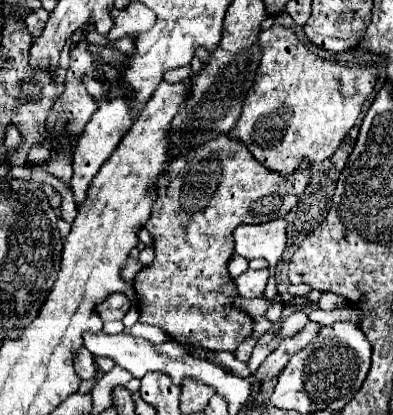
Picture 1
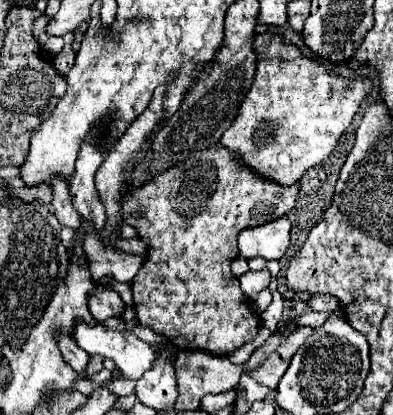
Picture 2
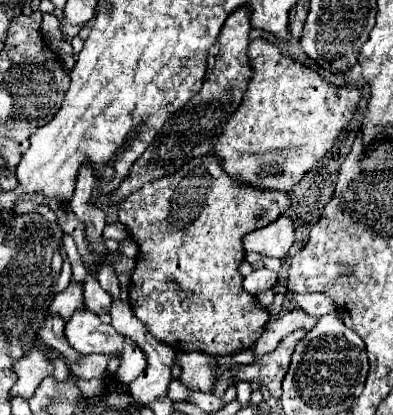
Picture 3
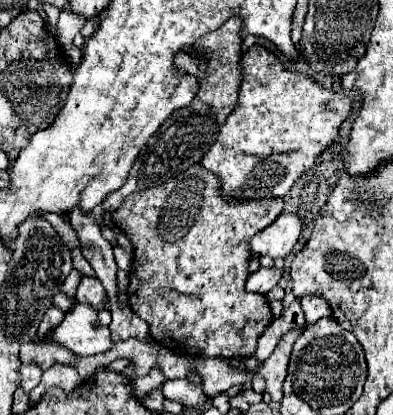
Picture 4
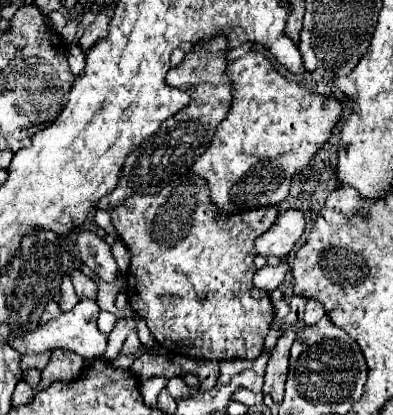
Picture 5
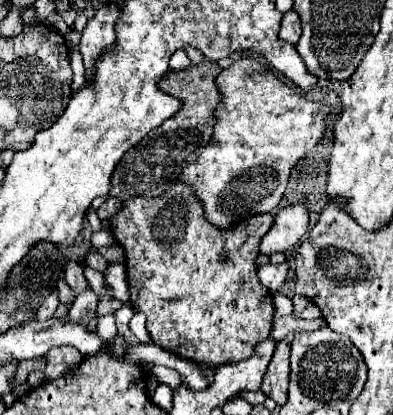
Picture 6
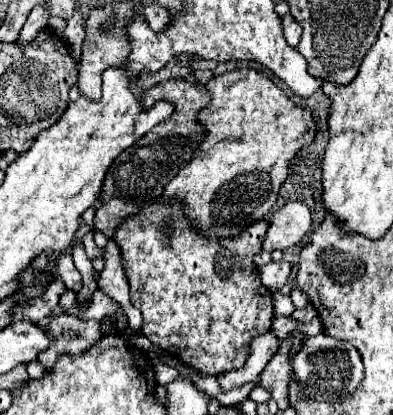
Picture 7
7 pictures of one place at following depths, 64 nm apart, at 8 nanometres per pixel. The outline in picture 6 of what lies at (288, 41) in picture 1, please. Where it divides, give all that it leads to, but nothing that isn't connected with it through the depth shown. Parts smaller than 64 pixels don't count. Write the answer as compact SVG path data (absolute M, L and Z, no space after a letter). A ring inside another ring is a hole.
M248 56L222 70L216 78L216 84L220 88L220 94L224 94L224 100L216 110L218 122L214 126L212 140L202 150L198 160L184 168L182 180L192 184L204 204L206 218L214 226L230 226L236 224L236 220L248 218L250 214L272 212L280 204L290 178L290 170L298 164L300 158L304 158L320 144L326 132L326 122L330 118L330 106L308 100L304 94L278 80L268 66Z

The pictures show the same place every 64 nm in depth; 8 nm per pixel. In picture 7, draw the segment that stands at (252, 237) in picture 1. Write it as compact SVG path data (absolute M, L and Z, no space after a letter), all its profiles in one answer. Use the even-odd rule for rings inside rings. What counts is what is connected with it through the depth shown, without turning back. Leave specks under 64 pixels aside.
M290 202L276 210L270 218L270 228L266 232L262 248L266 252L290 248L304 238L304 234L310 230L310 224L312 218L308 206L304 202Z

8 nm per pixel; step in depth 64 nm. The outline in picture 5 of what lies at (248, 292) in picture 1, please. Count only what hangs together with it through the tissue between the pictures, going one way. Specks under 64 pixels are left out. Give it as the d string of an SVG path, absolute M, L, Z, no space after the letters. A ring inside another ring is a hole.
M278 264L278 266L262 266L260 270L256 270L254 274L254 286L260 290L274 290L282 284L284 274L286 274L288 266L286 264Z

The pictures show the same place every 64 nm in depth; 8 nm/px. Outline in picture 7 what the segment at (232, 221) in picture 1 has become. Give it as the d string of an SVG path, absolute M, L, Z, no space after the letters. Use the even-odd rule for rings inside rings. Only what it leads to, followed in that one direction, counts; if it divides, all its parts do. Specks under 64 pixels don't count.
M180 198L168 202L138 200L136 204L140 206L140 212L120 222L120 228L114 232L114 240L122 250L122 262L130 284L130 302L144 316L144 336L148 336L148 340L164 352L176 356L180 362L210 376L242 368L250 354L250 342L256 336L270 332L274 318L272 294L260 282L254 264L254 256L262 250L268 222L258 220L234 238L212 240L192 226Z

